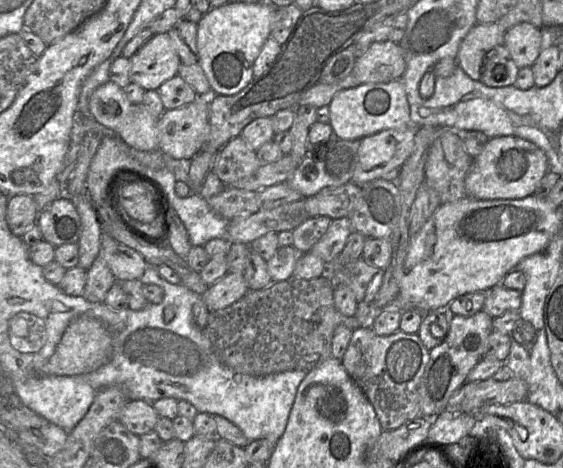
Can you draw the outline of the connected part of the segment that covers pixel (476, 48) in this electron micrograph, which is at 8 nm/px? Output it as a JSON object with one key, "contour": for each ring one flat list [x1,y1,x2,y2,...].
{"contour":[[477,23,471,28,460,44,457,54,457,65,459,65,471,79,480,81,481,64,484,54,496,45,503,45,504,34,505,31,503,31,498,23]]}

